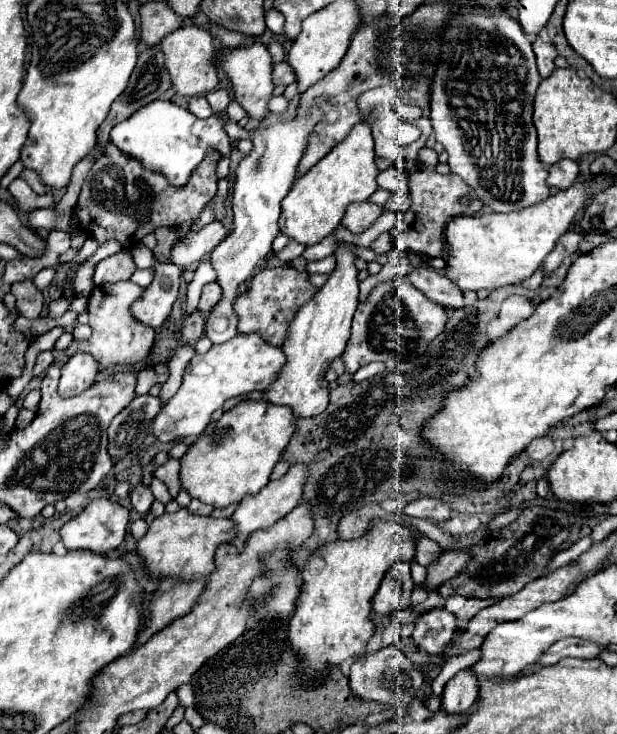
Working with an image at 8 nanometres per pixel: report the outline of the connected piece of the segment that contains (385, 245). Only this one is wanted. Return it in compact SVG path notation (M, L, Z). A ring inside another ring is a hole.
M389 233L379 235L379 237L373 241L373 245L371 245L371 249L373 249L377 255L387 253L391 247L393 247L393 239L391 239L391 235L389 235Z

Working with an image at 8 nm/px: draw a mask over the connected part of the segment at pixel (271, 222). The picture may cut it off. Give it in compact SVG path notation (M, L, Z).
M311 107L305 117L293 117L255 131L243 129L243 137L253 141L253 151L245 159L241 159L235 169L235 185L231 199L235 213L233 231L211 253L211 263L217 271L217 283L223 289L223 297L219 299L215 309L211 309L205 325L205 335L213 343L225 343L237 335L237 315L233 311L235 299L239 295L237 287L241 281L247 281L249 275L253 275L255 265L265 259L265 255L271 251L273 239L279 235L277 219L281 213L281 201L293 187L297 165L305 153L307 139L319 119L323 119L323 113L317 107Z

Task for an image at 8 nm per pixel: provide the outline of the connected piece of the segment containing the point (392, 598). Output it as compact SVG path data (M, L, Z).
M397 561L385 575L375 599L373 611L377 615L393 615L411 607L411 591L415 583L411 579L411 569L407 561Z

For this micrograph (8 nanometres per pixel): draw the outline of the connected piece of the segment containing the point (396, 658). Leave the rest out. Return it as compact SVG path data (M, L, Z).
M383 647L375 653L367 653L363 659L357 659L351 665L349 673L349 687L351 691L367 701L379 701L379 703L391 703L395 709L405 709L415 697L423 683L423 673L419 667L415 667L397 647Z

